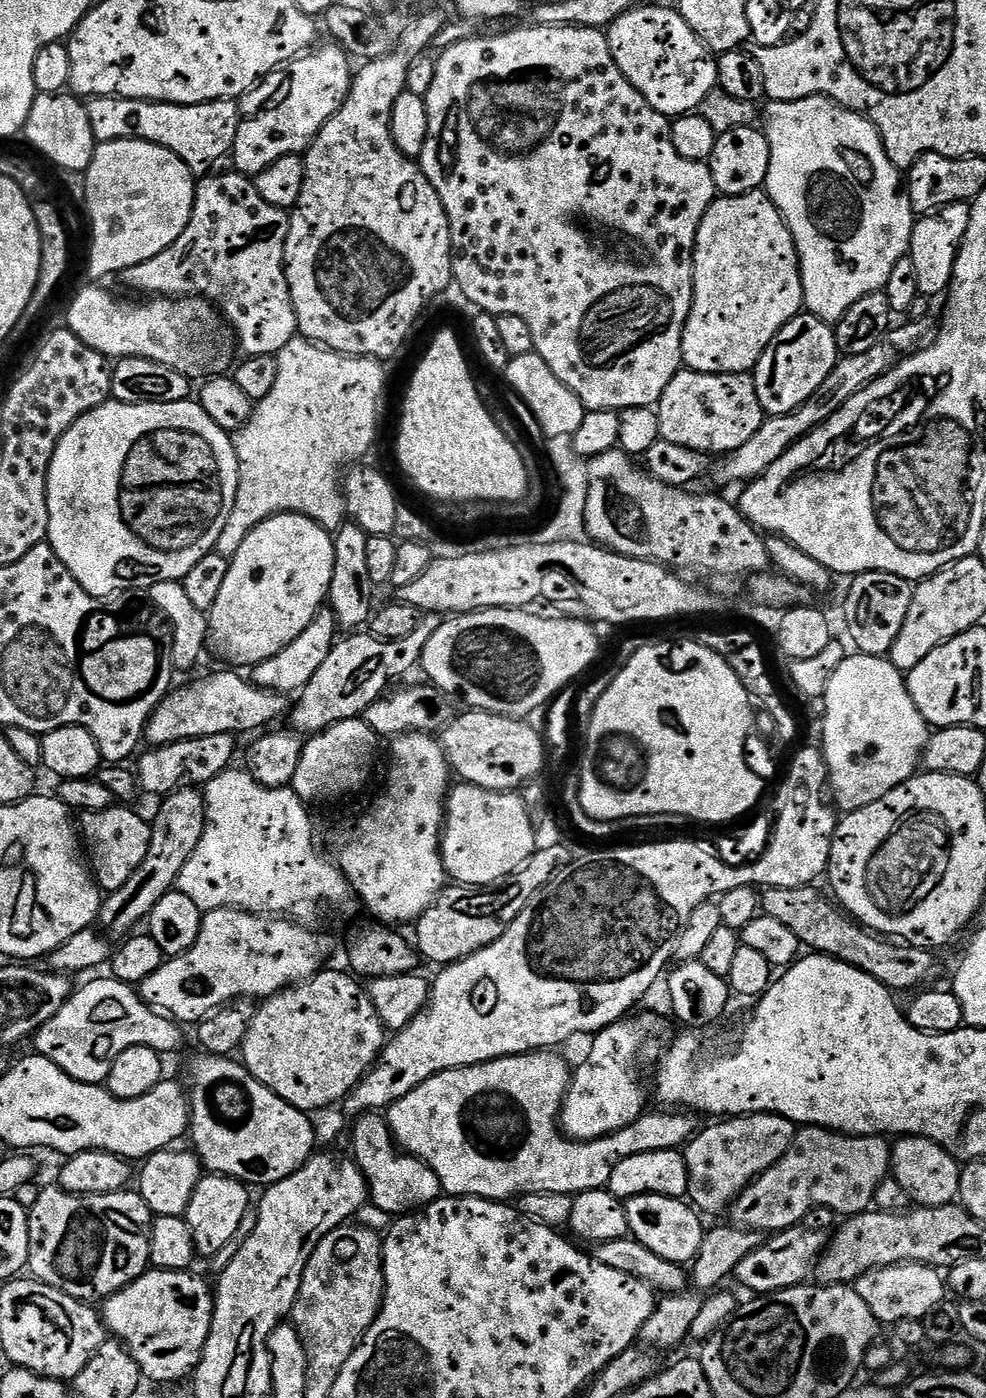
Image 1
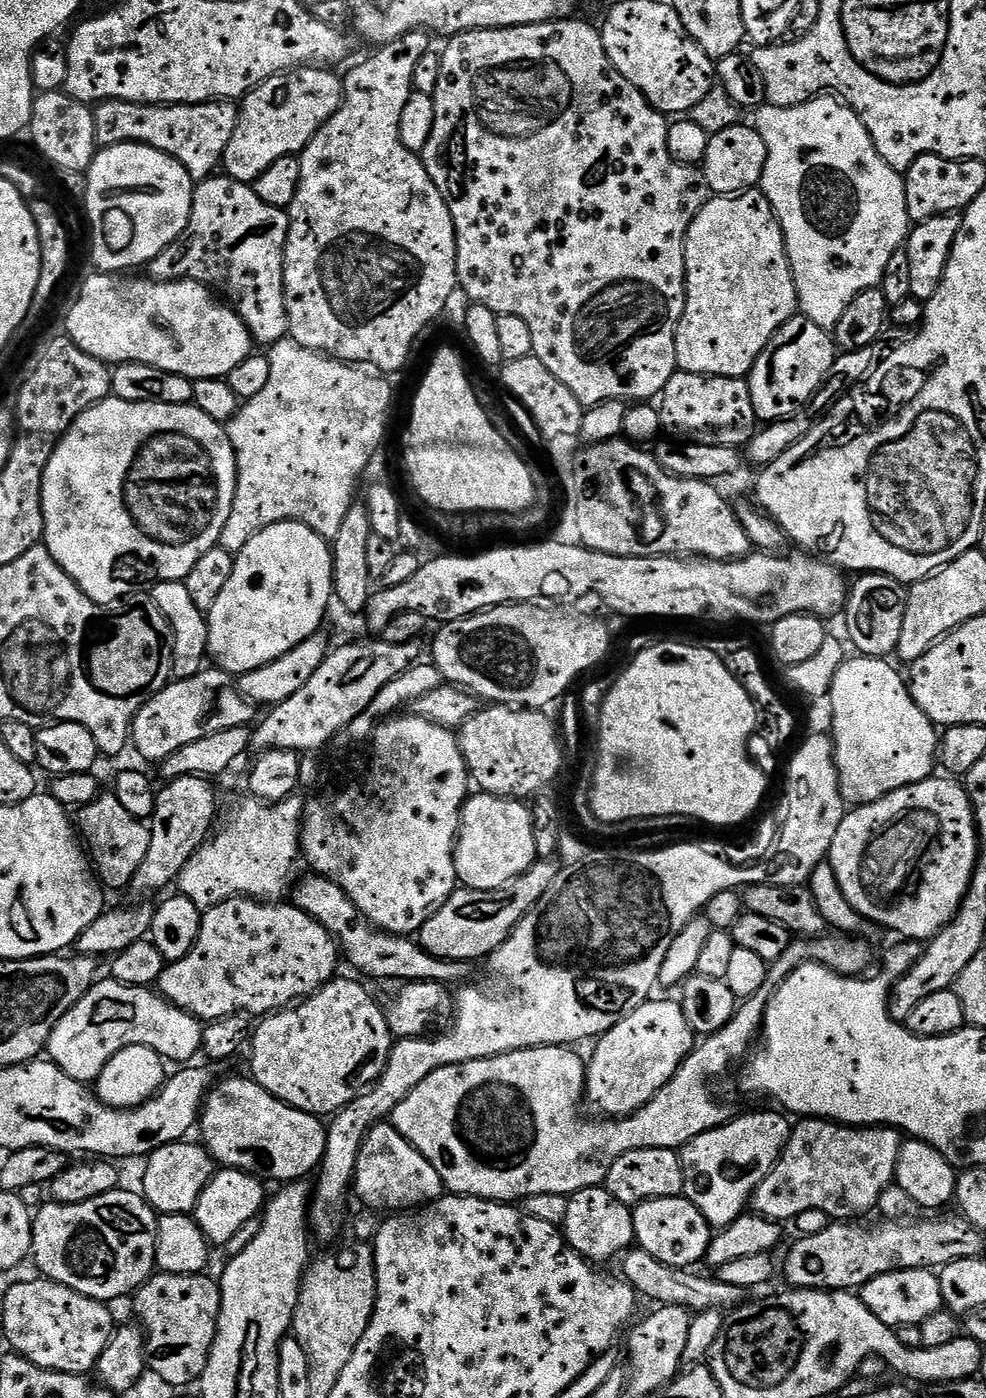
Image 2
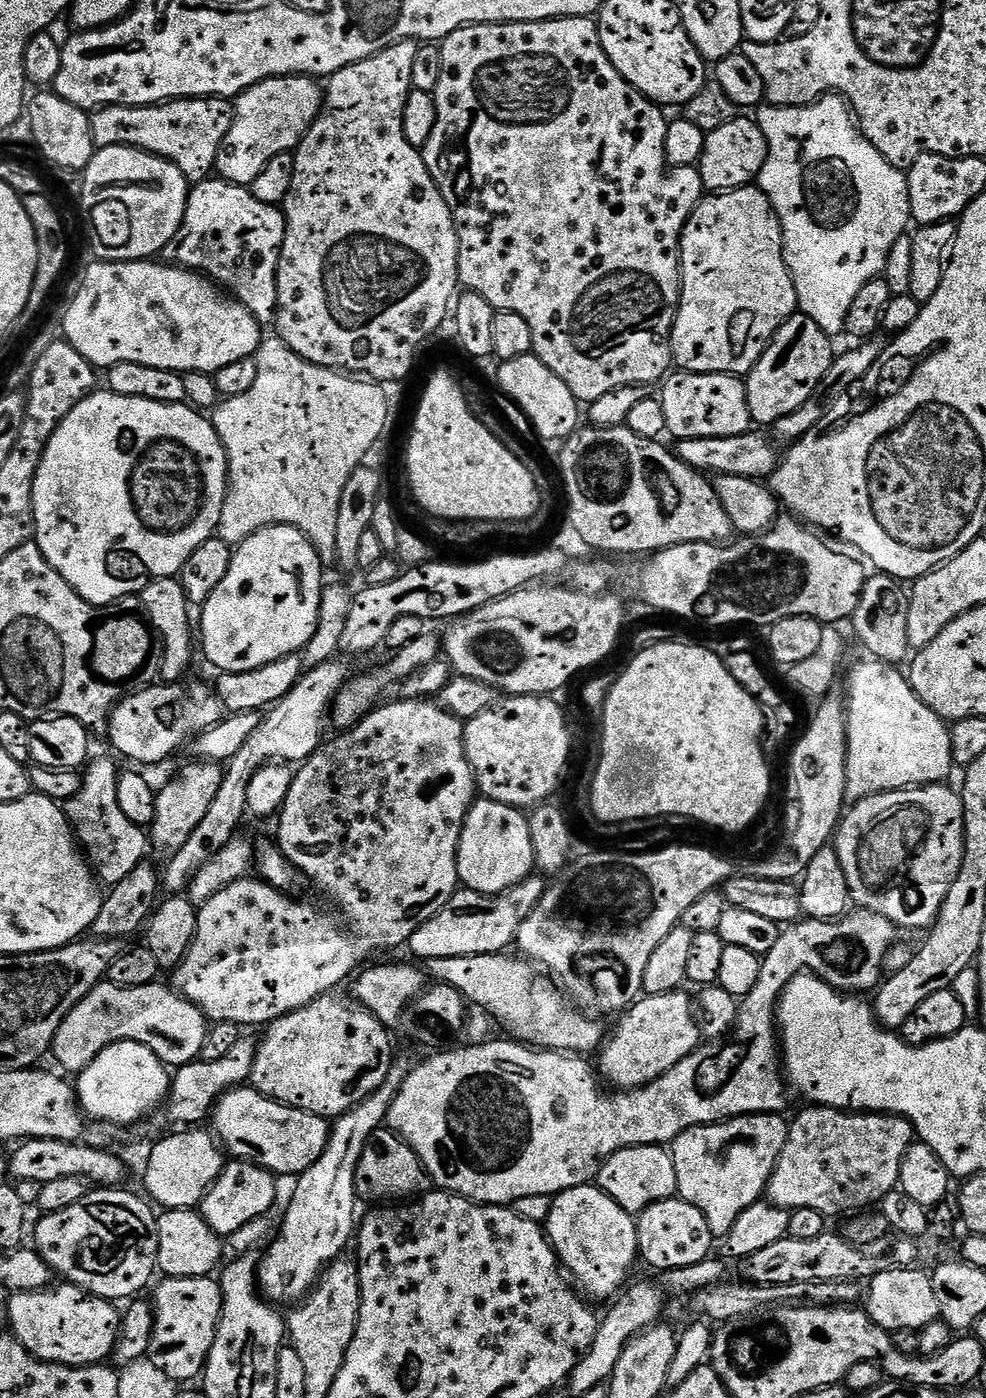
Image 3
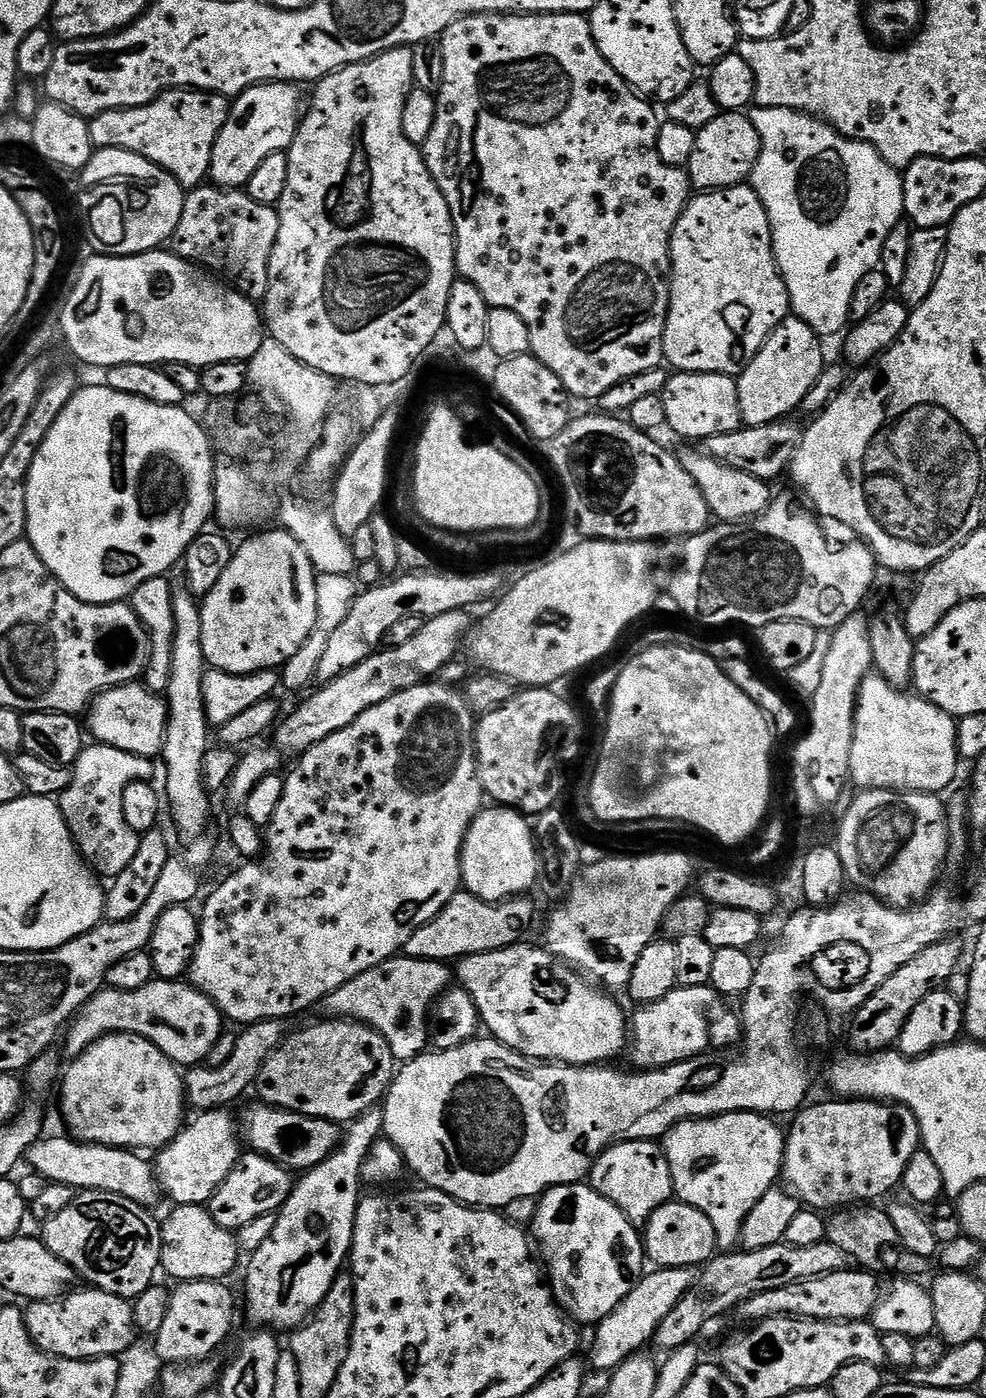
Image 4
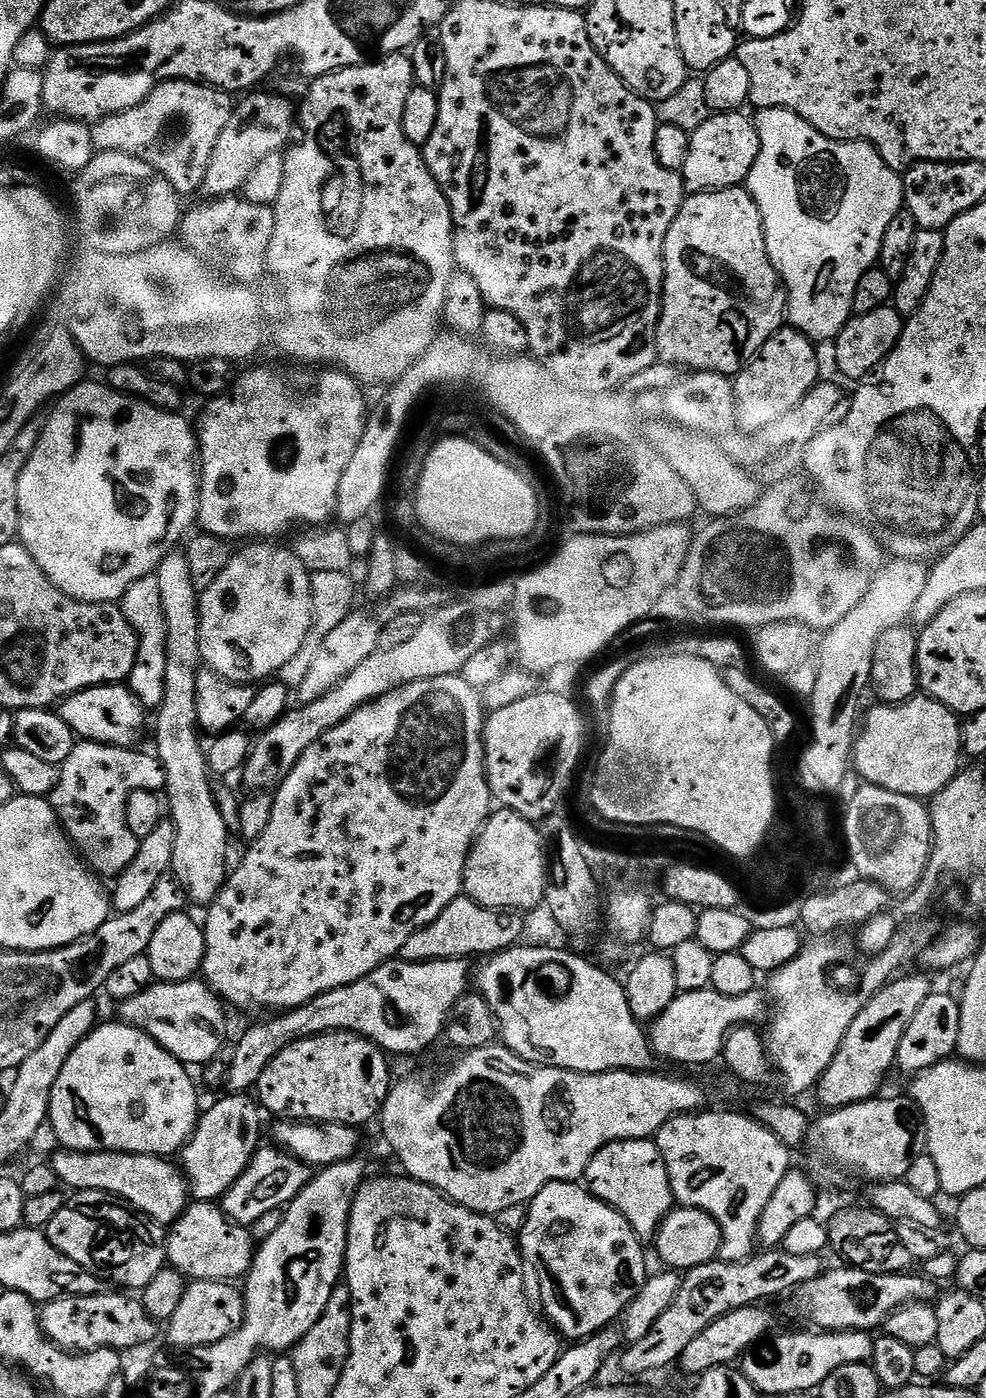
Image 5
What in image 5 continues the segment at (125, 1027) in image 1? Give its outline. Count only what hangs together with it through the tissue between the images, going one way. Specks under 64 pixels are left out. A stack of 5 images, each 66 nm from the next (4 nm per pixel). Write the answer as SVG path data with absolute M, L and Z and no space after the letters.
M193 978L177 984L153 982L146 990L142 990L142 994L119 1005L119 1019L145 1032L185 1066L203 1066L211 1062L220 1048L225 1047L223 1007L225 1005L220 997L203 979Z

